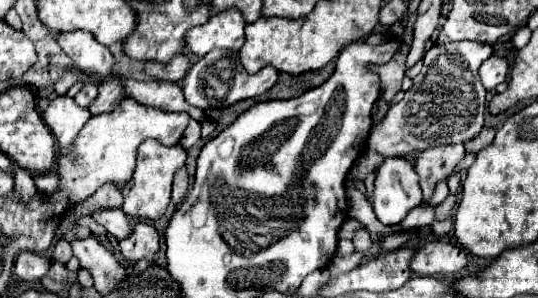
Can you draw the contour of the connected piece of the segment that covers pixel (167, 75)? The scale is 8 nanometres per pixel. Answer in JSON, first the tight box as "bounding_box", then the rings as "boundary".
{"bounding_box":[145,55,191,83],"boundary":[[[177,55],[175,59],[171,59],[169,63],[159,63],[159,61],[149,61],[145,65],[145,73],[153,75],[161,81],[171,81],[171,83],[179,83],[183,81],[183,77],[187,75],[187,69],[191,67],[191,59],[187,55]]]}

